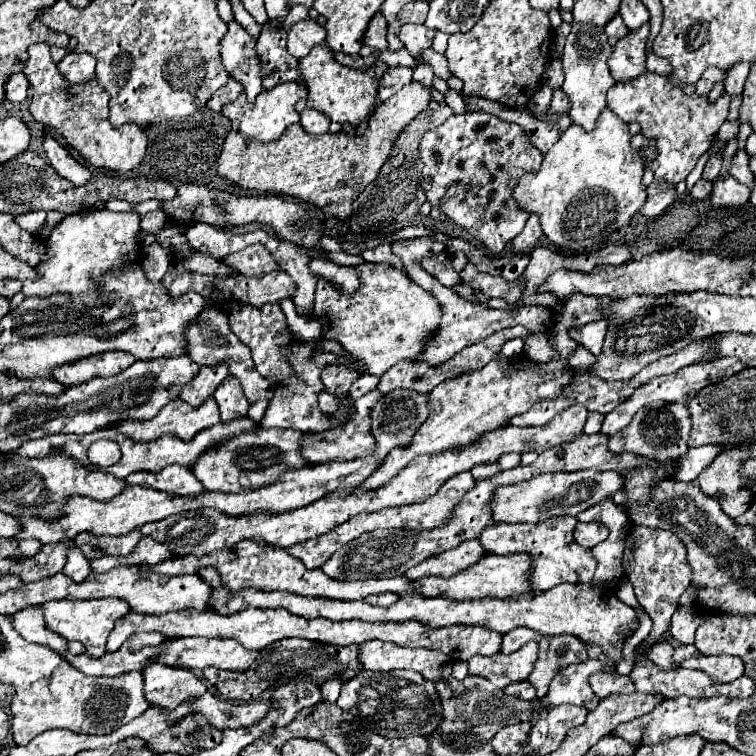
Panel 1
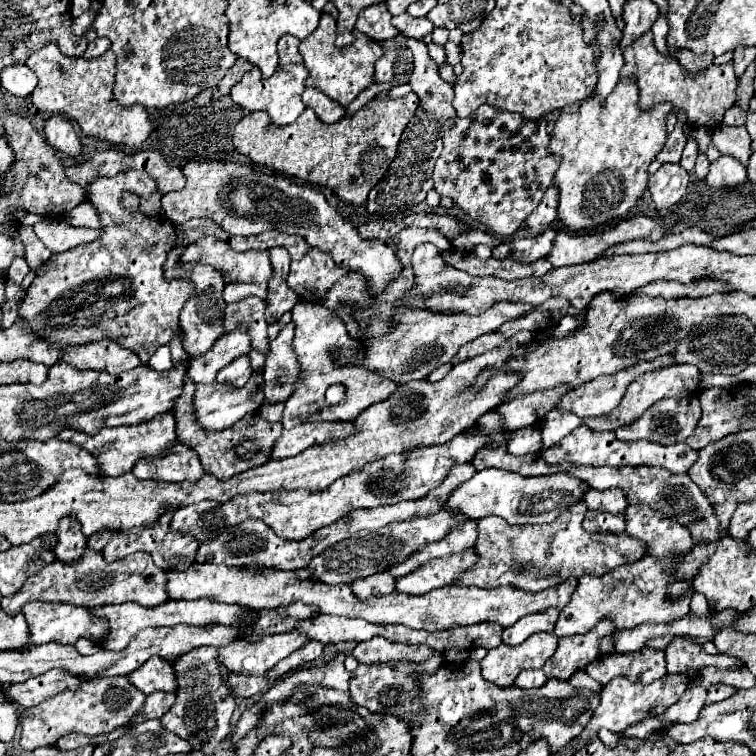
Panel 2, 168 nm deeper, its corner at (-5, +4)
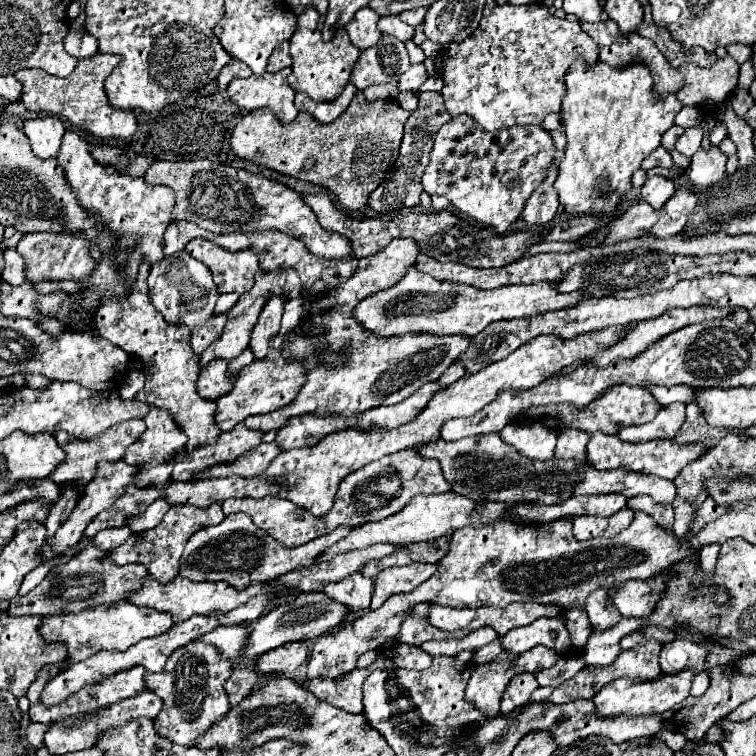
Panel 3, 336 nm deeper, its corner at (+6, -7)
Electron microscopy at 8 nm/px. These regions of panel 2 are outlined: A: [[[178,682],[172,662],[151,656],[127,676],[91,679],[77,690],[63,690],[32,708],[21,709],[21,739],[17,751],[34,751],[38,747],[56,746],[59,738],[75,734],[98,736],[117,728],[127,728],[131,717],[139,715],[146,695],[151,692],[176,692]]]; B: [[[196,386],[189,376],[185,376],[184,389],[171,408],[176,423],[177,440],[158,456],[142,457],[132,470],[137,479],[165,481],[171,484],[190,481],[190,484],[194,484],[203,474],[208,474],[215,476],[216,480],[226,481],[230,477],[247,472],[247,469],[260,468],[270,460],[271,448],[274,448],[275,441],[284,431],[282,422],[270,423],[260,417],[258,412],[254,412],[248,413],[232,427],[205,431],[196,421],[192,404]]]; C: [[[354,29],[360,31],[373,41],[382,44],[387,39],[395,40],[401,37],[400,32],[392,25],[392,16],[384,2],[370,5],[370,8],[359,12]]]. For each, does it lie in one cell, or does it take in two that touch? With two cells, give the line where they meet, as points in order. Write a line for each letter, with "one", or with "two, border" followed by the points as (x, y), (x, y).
A: two, border (127, 676), (127, 679), (145, 695)
B: two, border (177, 440), (188, 444), (197, 453), (204, 473)
C: one

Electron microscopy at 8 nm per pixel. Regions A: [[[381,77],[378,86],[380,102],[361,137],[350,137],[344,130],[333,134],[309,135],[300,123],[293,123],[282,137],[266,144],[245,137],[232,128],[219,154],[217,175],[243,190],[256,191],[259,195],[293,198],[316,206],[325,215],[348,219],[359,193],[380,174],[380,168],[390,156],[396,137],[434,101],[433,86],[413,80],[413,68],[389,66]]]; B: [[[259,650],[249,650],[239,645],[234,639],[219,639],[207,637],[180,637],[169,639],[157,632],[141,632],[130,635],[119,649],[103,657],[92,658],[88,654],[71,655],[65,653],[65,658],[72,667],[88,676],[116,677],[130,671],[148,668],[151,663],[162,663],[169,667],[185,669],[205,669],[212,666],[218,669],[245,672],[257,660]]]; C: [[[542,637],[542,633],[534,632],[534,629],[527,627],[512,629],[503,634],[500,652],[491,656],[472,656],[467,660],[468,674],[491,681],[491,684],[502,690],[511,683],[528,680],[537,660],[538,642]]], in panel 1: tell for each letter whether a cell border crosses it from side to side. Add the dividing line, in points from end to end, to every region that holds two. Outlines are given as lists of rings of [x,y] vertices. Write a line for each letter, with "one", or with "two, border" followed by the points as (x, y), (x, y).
A: two, border (413, 80), (385, 100), (380, 101)
B: two, border (169, 639), (158, 648), (156, 653), (141, 669)
C: two, border (537, 642), (531, 641), (523, 644), (509, 653), (500, 652)

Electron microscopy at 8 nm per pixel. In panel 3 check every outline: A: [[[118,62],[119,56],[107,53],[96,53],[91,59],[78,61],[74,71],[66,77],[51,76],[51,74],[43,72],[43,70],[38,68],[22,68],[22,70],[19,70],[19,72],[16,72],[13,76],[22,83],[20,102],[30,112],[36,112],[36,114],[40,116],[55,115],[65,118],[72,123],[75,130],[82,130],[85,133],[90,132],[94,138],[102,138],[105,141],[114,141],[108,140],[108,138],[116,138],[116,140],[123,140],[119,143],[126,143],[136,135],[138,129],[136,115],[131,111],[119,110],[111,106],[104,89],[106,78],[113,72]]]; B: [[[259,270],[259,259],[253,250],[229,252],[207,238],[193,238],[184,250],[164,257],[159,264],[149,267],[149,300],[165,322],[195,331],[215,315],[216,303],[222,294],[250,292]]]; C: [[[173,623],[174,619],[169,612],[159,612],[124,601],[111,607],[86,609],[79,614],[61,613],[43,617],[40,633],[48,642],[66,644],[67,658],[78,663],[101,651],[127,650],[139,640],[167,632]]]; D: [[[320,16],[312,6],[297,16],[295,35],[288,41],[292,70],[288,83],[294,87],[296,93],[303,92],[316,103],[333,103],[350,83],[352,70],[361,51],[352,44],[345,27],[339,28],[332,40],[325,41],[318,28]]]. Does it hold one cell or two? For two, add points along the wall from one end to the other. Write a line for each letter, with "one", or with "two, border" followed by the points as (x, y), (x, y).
A: one
B: two, border (183, 250), (200, 261), (209, 270), (212, 281), (220, 295)
C: one
D: one

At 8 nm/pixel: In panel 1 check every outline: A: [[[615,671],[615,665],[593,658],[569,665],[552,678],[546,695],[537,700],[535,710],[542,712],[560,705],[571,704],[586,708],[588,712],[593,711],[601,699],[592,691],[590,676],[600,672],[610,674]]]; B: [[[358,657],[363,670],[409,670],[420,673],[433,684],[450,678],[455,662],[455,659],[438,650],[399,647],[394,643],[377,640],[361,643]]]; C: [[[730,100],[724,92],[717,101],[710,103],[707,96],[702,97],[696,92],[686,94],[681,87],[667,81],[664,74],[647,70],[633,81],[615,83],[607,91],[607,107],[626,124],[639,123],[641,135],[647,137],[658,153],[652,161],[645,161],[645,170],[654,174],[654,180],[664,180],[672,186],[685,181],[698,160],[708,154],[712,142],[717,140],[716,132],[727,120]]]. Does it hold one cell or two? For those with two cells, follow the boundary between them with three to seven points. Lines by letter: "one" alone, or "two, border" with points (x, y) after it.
A: one
B: one
C: one

